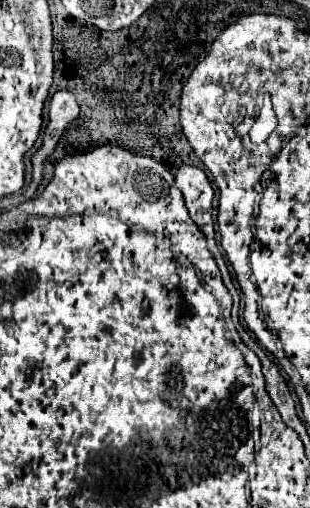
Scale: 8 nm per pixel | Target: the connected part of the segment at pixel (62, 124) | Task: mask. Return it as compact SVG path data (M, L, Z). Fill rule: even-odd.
M56 91L50 99L50 123L44 133L44 145L34 153L32 157L32 169L34 169L34 181L32 187L36 189L40 181L44 179L44 163L46 157L54 153L58 139L64 135L64 131L72 125L74 119L78 119L78 103L70 91Z

